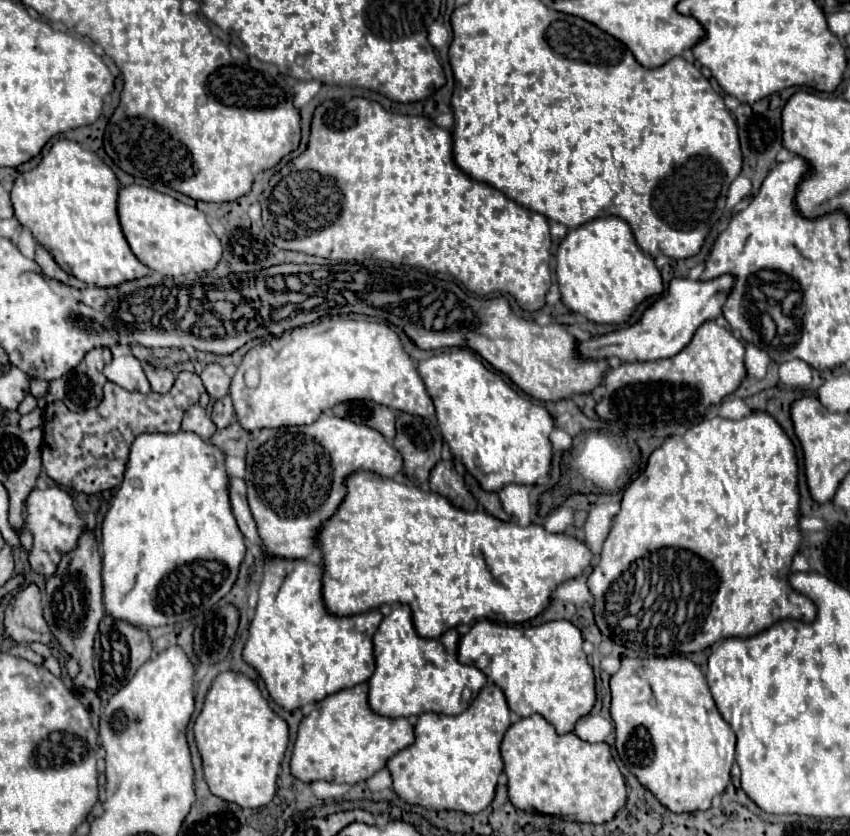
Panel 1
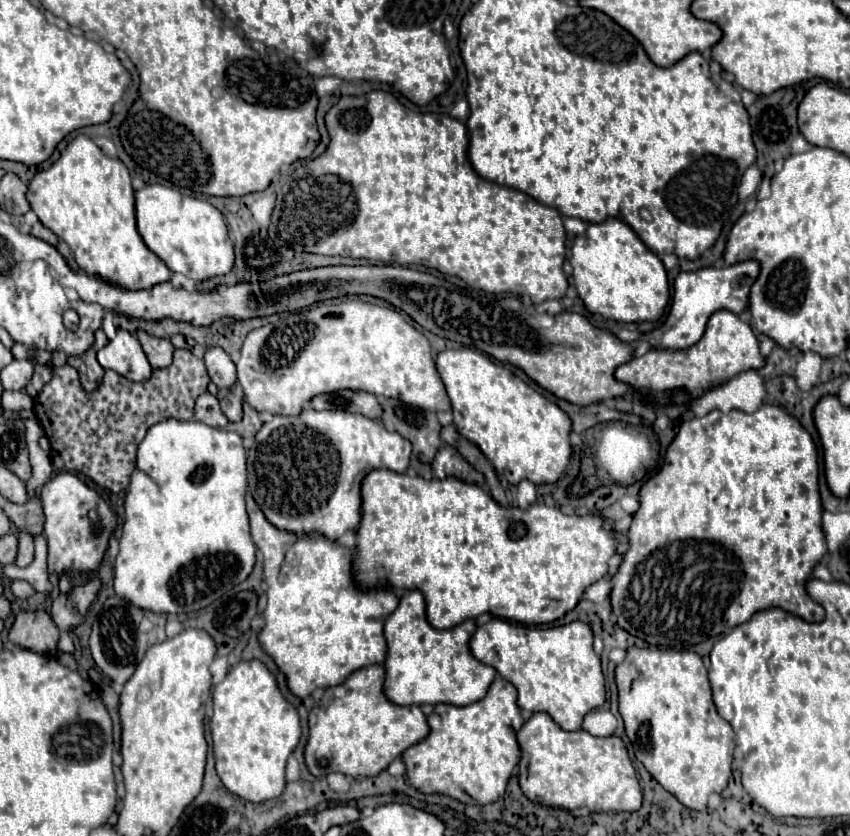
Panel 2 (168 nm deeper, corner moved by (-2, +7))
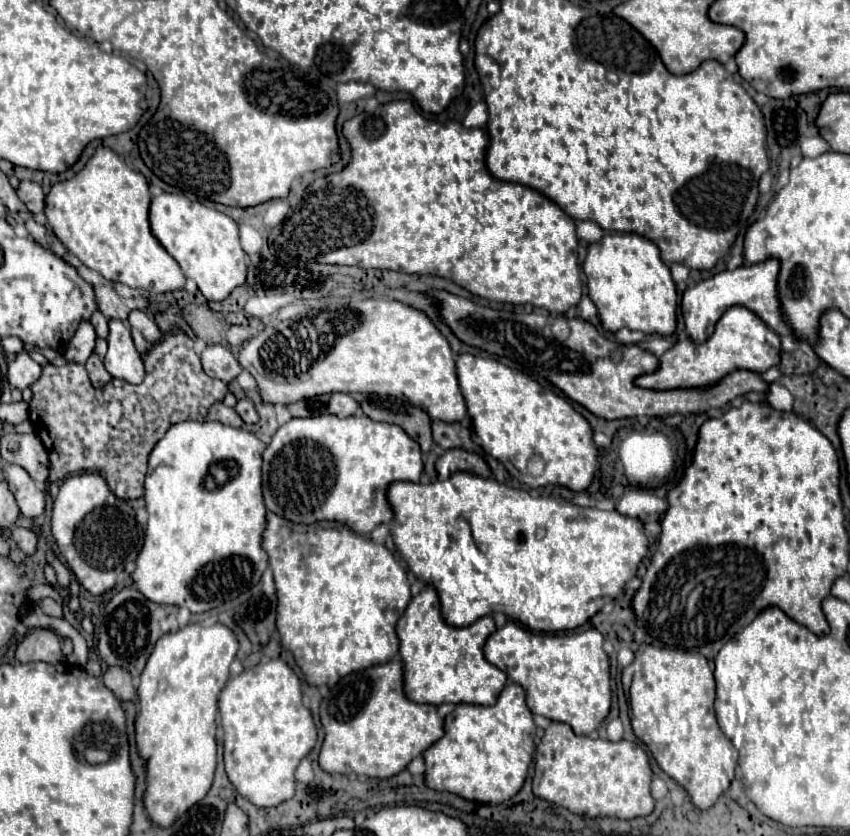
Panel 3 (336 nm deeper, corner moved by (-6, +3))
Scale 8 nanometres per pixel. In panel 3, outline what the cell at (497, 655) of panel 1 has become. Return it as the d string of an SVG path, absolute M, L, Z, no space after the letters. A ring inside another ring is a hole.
M506 623L486 641L486 659L502 669L528 693L528 707L536 715L568 723L576 735L596 731L612 705L610 665L602 649L604 637L596 629L582 633L536 633L520 623Z

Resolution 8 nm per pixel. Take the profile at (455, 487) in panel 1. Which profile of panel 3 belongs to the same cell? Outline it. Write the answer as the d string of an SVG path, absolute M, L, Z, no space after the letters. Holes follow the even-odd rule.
M464 449L446 451L436 461L436 471L438 471L438 477L442 477L442 479L446 479L448 475L452 475L456 471L468 471L468 473L474 473L474 475L480 475L480 477L492 475L490 467L486 465L486 461L480 455L464 451Z

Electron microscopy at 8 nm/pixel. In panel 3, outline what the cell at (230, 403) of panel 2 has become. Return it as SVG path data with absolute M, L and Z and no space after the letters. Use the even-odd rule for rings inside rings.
M240 399L238 405L236 405L236 411L240 413L244 423L248 423L248 425L258 423L258 413L256 413L256 407L254 407L254 403L250 399Z

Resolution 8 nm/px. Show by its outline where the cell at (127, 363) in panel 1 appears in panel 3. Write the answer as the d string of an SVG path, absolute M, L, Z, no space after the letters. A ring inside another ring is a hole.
M110 319L110 335L108 335L108 353L104 357L106 371L112 377L124 379L128 383L142 383L144 379L144 365L140 353L134 347L130 329L126 323L118 319Z

